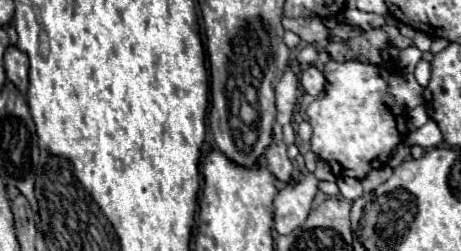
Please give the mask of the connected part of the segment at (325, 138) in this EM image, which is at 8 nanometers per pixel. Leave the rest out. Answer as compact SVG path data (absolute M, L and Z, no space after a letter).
M331 59L325 65L329 91L307 107L307 115L313 127L311 151L329 163L335 177L365 177L371 169L387 165L391 151L403 141L407 133L407 115L387 91L391 71L399 73L399 69L385 69L383 65L359 61L337 63Z

